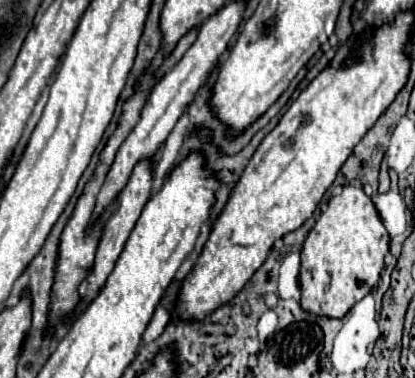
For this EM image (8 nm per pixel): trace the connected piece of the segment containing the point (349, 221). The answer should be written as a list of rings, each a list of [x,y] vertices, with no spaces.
[[[345,185],[341,195],[329,199],[327,211],[321,213],[321,217],[317,219],[317,223],[313,225],[301,247],[301,269],[299,269],[301,307],[313,315],[343,317],[357,301],[361,301],[375,287],[385,267],[383,261],[387,253],[389,253],[389,233],[385,231],[371,197],[367,197],[361,187]]]

